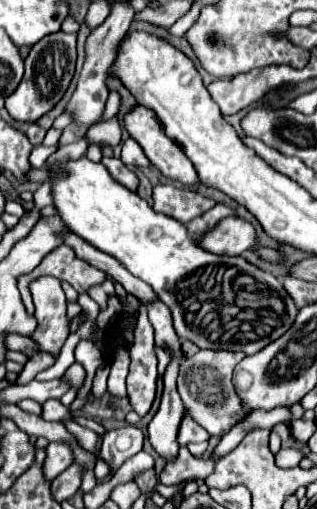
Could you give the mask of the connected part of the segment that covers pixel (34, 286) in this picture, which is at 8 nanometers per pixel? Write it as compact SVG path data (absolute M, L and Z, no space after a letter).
M45 275L31 283L33 305L35 305L35 319L37 329L29 335L37 345L39 351L51 353L59 357L59 351L69 337L69 323L67 323L67 305L65 293L61 289L61 281Z

